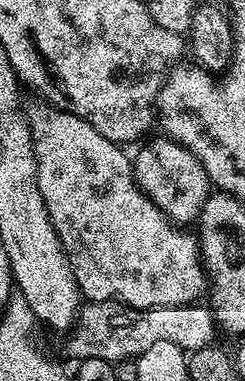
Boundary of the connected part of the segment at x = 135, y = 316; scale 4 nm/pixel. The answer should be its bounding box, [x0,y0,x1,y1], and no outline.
[73,300,218,364]

